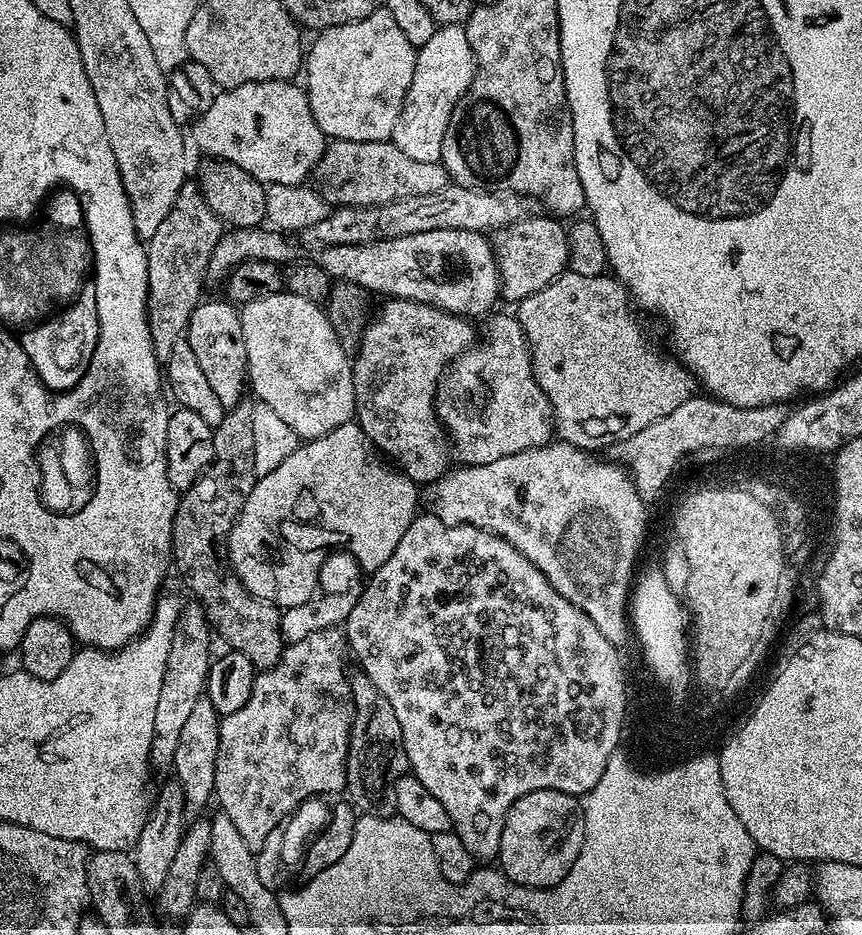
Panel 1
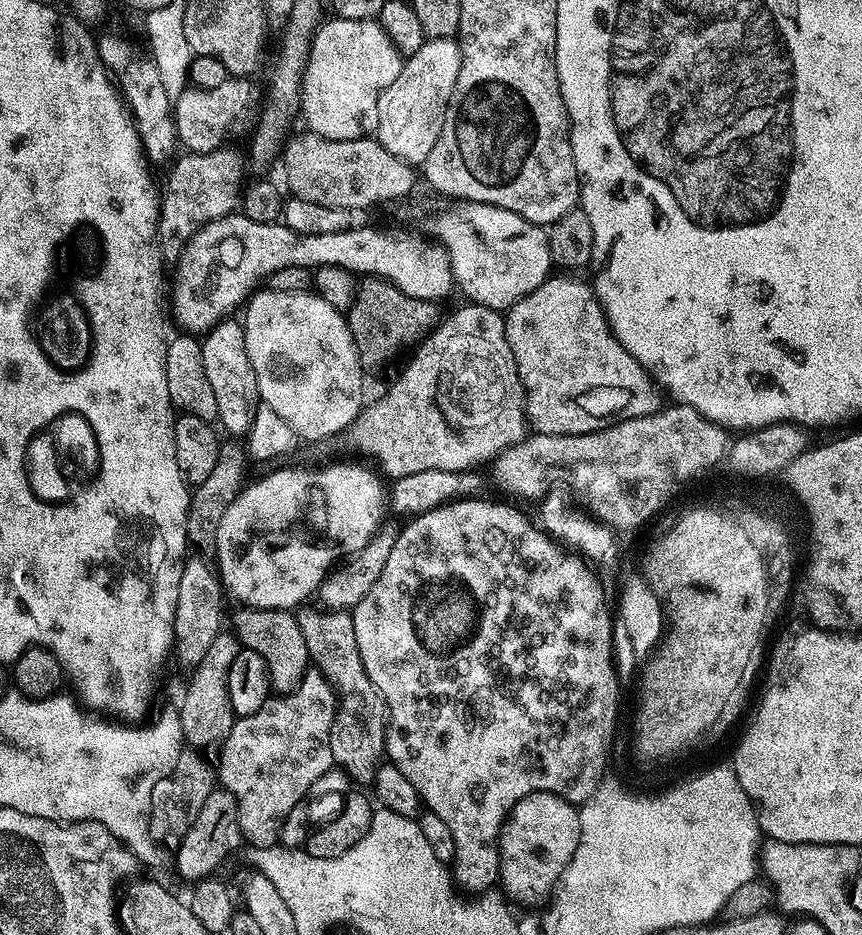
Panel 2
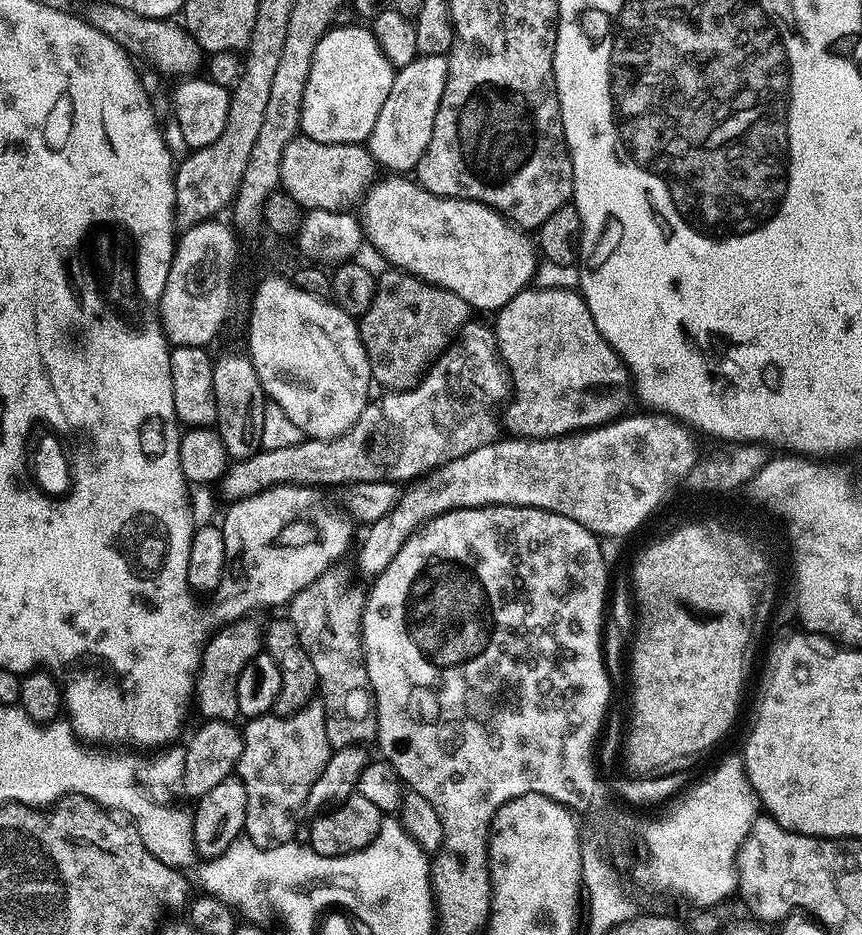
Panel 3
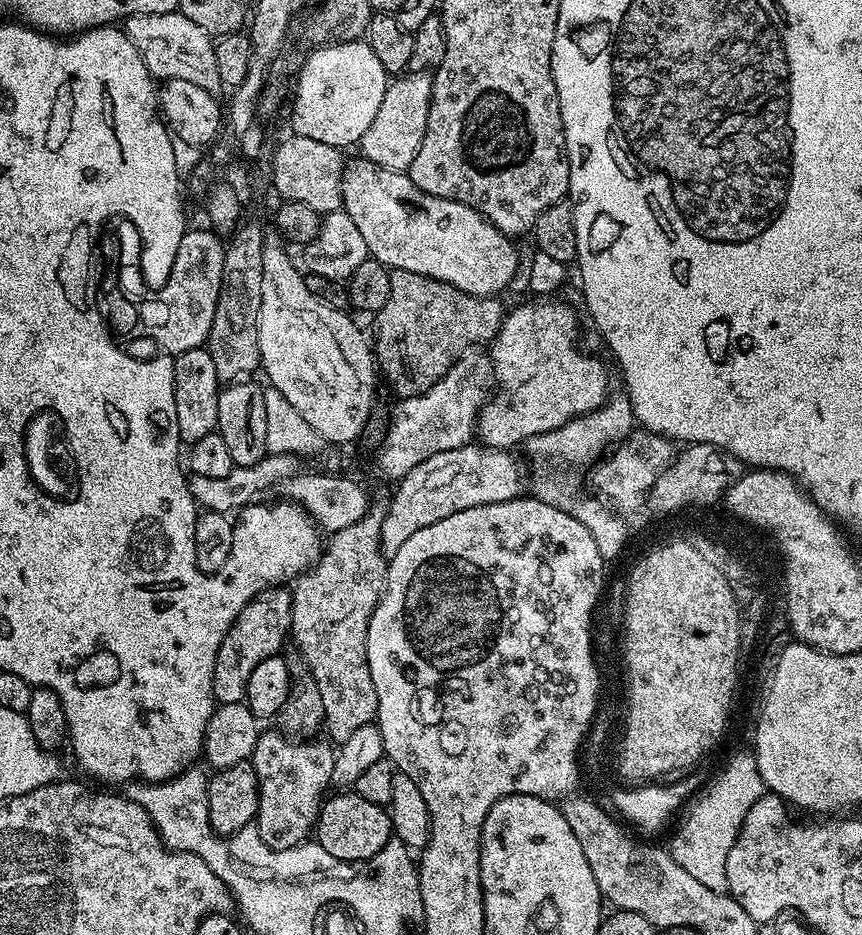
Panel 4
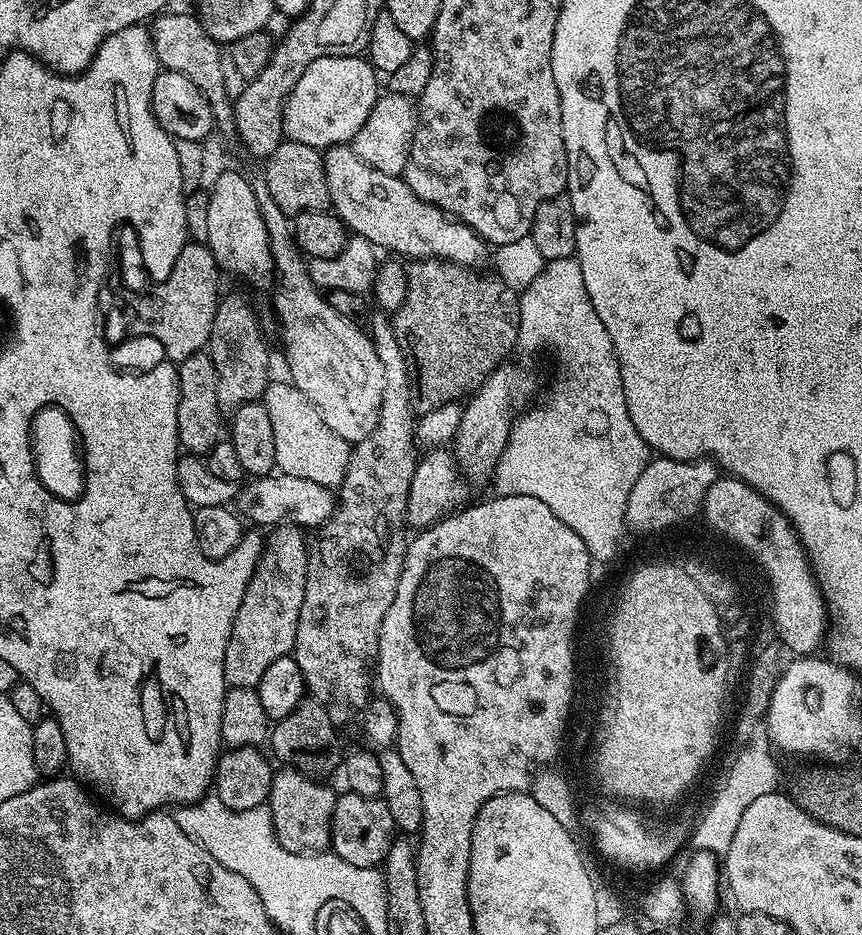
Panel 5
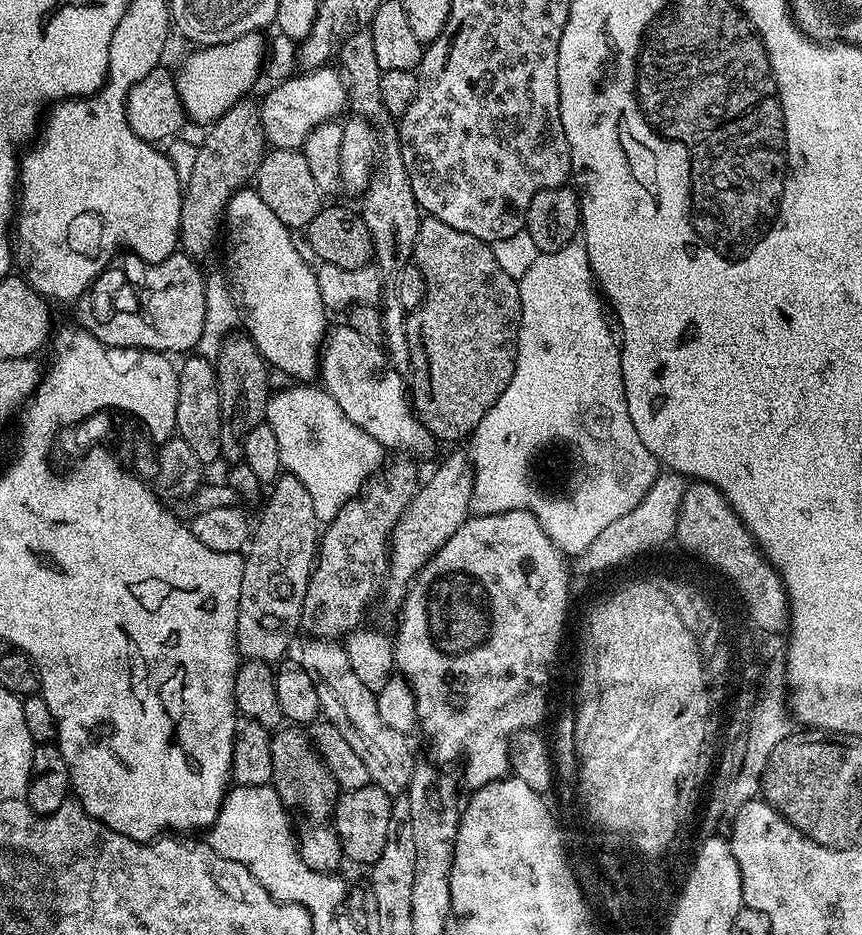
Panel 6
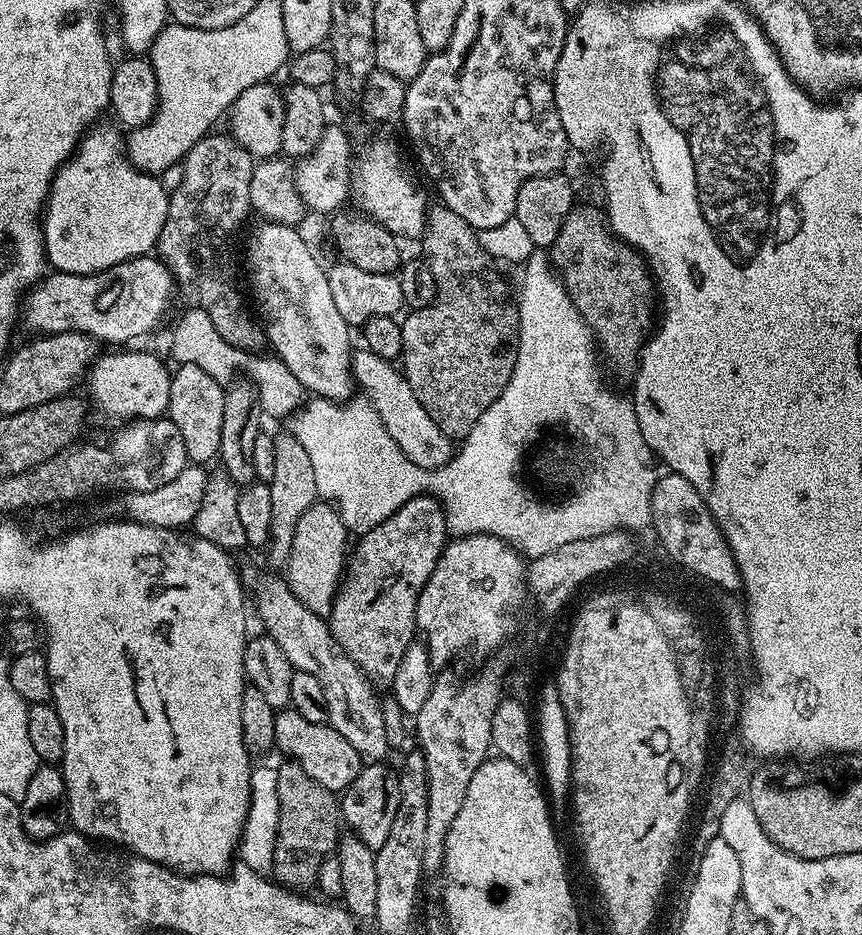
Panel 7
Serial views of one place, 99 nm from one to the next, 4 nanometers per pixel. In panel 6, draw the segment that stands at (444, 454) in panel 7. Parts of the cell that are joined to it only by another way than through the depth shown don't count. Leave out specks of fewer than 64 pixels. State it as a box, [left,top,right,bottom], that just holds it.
[319,326,434,454]

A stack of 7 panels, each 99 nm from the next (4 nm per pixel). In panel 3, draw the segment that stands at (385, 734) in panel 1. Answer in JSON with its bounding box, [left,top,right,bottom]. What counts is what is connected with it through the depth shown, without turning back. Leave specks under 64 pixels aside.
[286,578,376,750]

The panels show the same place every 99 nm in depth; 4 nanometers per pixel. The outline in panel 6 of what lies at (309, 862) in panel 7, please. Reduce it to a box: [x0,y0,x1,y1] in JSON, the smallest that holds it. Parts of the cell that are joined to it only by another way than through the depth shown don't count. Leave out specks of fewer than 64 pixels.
[270,727,342,822]

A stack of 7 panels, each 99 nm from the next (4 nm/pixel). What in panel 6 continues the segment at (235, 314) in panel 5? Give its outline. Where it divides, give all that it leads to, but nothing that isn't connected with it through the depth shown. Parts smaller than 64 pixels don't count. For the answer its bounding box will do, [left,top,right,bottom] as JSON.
[214,338,270,462]

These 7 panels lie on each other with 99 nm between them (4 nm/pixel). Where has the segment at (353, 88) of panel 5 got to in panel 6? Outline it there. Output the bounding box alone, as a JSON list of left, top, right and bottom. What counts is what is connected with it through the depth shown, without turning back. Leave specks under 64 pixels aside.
[258,66,348,149]

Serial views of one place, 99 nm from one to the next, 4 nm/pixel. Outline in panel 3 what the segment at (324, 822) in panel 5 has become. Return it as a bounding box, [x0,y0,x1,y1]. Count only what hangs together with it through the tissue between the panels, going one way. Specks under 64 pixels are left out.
[235,698,334,848]

